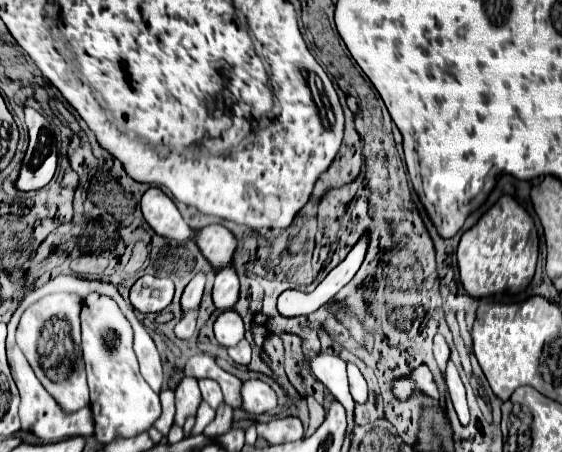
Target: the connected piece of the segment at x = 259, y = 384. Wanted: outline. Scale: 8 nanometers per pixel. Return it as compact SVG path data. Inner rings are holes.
M247 380L243 384L241 396L243 396L243 410L253 416L277 408L275 390L263 380Z

